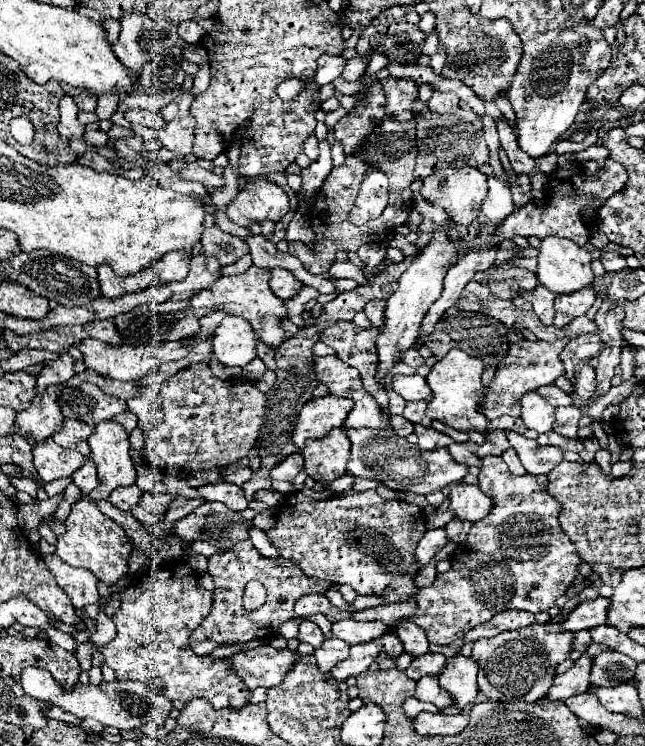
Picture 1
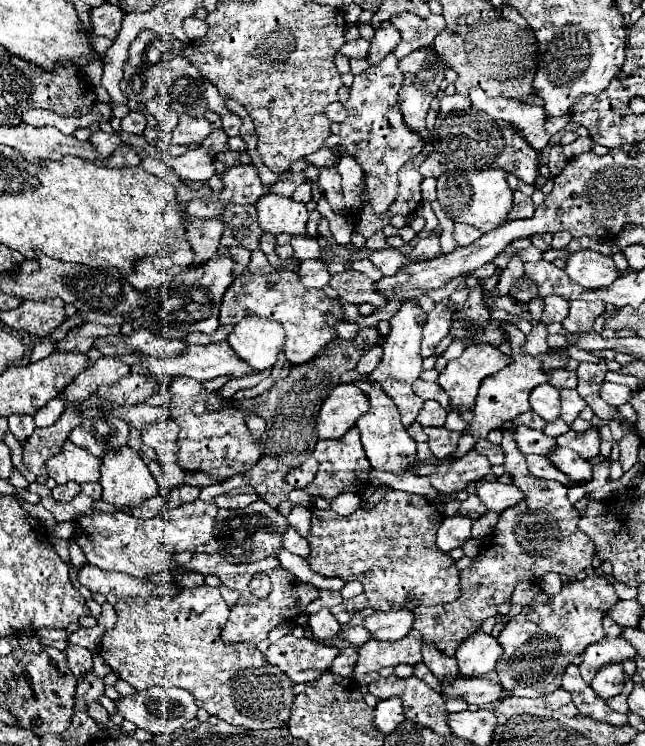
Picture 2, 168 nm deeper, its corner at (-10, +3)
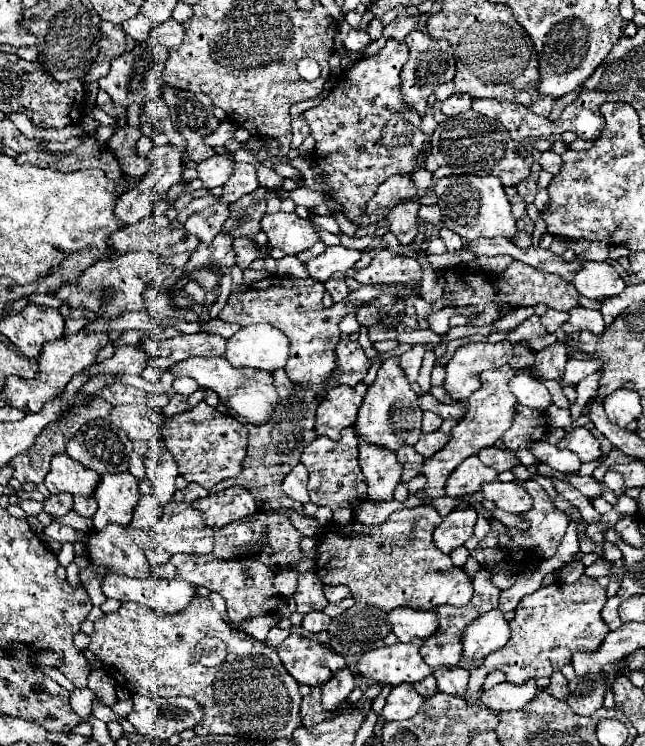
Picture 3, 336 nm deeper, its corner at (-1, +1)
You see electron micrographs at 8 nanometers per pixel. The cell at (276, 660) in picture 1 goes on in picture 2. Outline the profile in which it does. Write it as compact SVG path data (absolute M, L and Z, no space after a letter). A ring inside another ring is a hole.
M290 633L284 635L282 639L278 639L276 643L272 643L270 649L266 651L266 659L272 665L278 665L294 683L304 683L304 681L318 679L318 675L322 675L324 671L328 671L332 667L332 659L336 655L340 655L340 649L336 649L336 647L328 647L328 645L318 643L314 639L308 639L308 637L296 639Z

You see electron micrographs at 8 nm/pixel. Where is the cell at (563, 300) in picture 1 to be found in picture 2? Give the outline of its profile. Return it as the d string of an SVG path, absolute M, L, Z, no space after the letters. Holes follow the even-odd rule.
M570 301L570 313L562 321L562 325L570 333L586 333L592 329L594 319L600 317L602 313L604 313L604 303L600 301L594 301L594 303Z

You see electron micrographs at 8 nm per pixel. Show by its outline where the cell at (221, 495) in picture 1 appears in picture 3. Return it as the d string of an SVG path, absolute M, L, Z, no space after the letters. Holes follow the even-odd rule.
M229 487L217 491L213 495L197 499L193 505L195 509L203 511L205 523L209 527L223 527L257 511L257 505L245 487Z

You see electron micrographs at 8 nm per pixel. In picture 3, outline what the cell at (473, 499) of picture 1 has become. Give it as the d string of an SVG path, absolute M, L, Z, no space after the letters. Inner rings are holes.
M491 481L483 483L481 491L485 499L493 501L499 509L507 513L523 513L531 509L533 501L529 493L521 487L521 483L501 483L501 481Z

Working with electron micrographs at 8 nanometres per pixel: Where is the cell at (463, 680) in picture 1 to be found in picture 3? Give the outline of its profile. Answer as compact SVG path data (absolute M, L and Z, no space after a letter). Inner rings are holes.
M499 609L483 613L483 617L477 617L465 627L461 635L461 657L471 663L481 663L487 655L499 651L509 641L509 635L509 623Z

